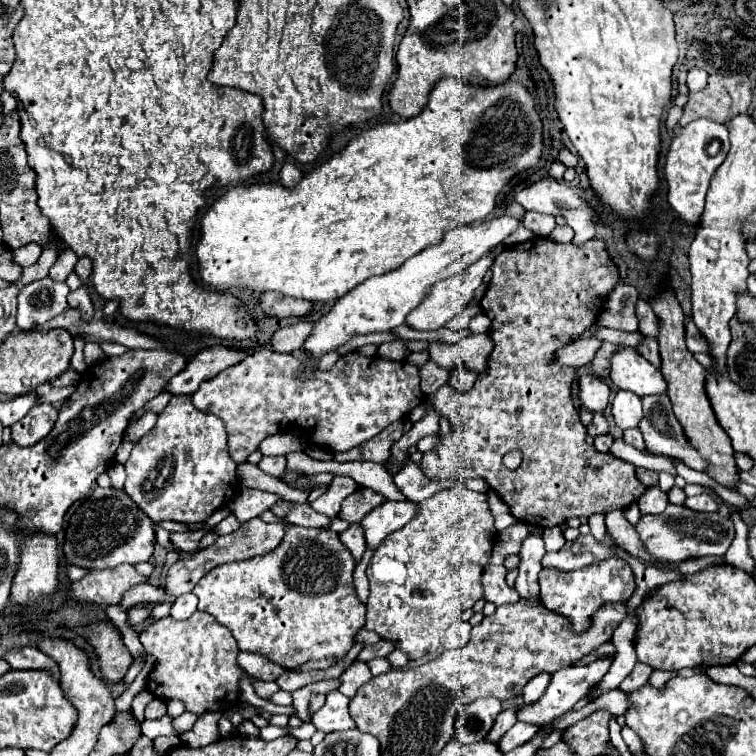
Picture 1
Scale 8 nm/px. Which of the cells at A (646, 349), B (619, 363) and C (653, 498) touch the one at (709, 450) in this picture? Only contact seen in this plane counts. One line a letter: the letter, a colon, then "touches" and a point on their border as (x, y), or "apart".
A: touches (659, 353)
B: touches (664, 380)
C: apart

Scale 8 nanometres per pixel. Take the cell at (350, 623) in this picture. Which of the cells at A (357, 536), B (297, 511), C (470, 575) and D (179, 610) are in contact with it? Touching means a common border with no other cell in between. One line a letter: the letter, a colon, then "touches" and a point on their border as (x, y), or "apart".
A: touches (347, 548)
B: touches (305, 526)
C: touches (365, 615)
D: touches (197, 599)

